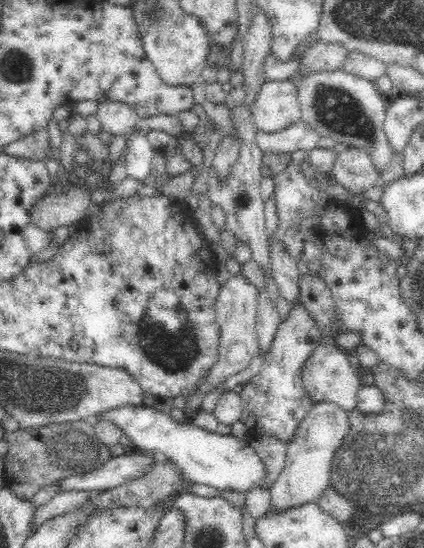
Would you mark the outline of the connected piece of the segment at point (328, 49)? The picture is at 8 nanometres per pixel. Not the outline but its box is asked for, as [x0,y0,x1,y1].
[298,42,347,74]

